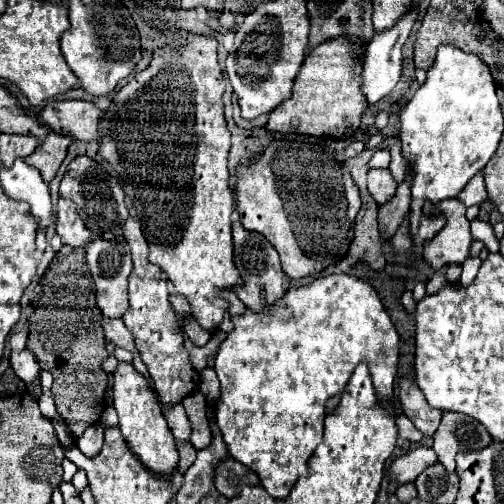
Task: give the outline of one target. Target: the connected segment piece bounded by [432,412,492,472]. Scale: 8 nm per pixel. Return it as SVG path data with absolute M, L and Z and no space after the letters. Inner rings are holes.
M444 412L442 422L434 434L432 448L436 450L440 464L448 472L454 472L456 468L454 458L458 452L482 450L490 442L492 442L492 436L476 420L458 412Z

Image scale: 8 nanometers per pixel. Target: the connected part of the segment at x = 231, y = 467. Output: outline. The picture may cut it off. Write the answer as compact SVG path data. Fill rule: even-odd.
M226 458L218 462L214 468L214 486L228 500L236 496L242 486L252 486L252 484L260 484L258 476L248 466L236 462L234 458Z

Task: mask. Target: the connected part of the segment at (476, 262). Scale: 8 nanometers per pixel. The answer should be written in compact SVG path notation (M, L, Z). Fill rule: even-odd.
M468 258L468 260L462 264L462 286L470 286L470 284L472 284L472 280L474 280L476 274L478 274L480 264L482 264L480 258Z

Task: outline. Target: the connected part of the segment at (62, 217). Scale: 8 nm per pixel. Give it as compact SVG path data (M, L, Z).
M60 198L56 210L58 210L56 232L60 234L62 244L76 248L76 246L84 246L92 240L92 232L80 220L80 216L76 212L76 204L72 204L72 200Z

